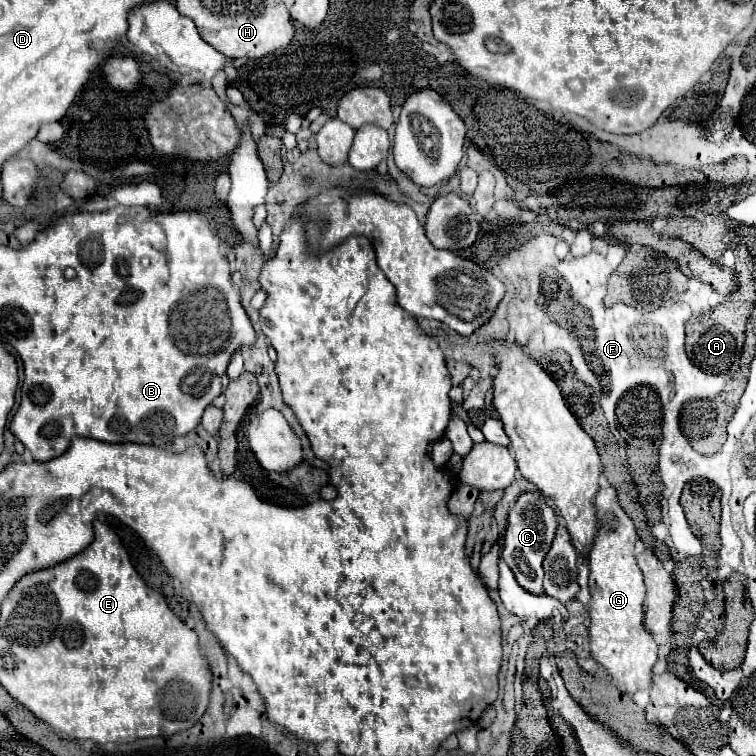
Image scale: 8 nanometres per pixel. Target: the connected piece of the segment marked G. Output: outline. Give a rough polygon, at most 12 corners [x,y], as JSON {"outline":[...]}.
{"outline":[[610,486],[596,494],[590,654],[626,692],[646,690],[636,528]]}

